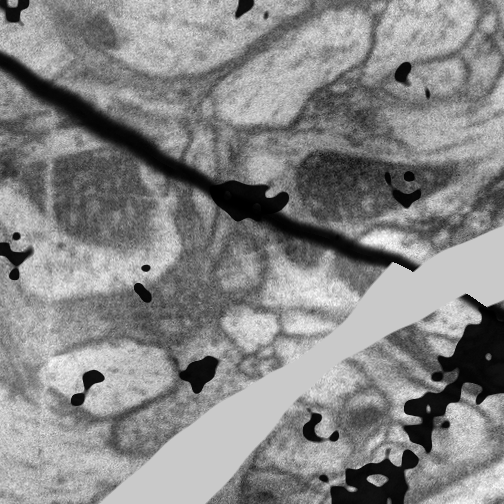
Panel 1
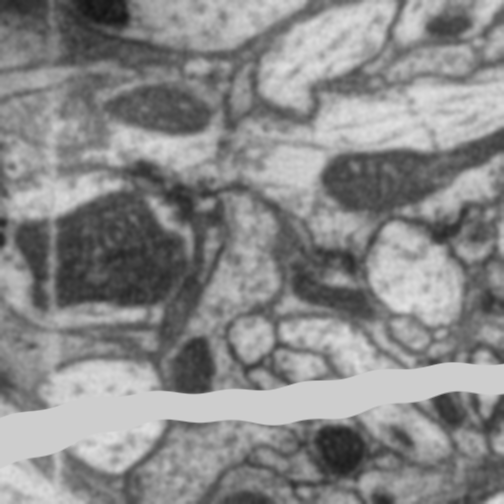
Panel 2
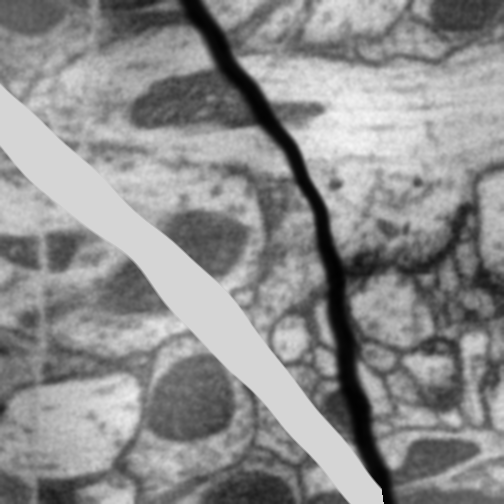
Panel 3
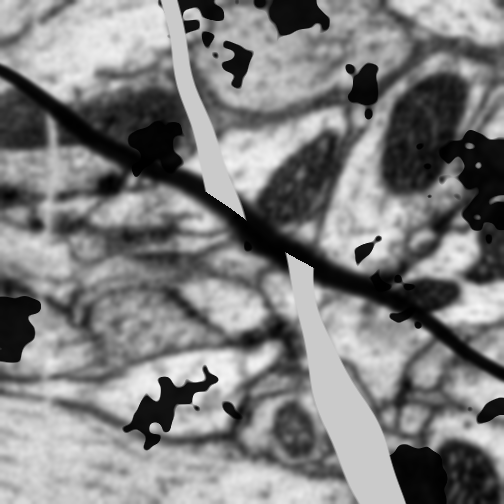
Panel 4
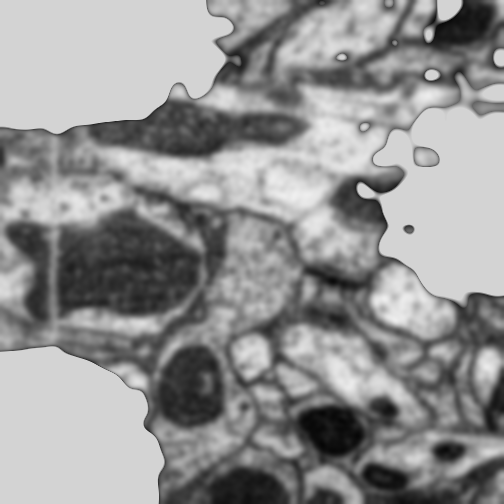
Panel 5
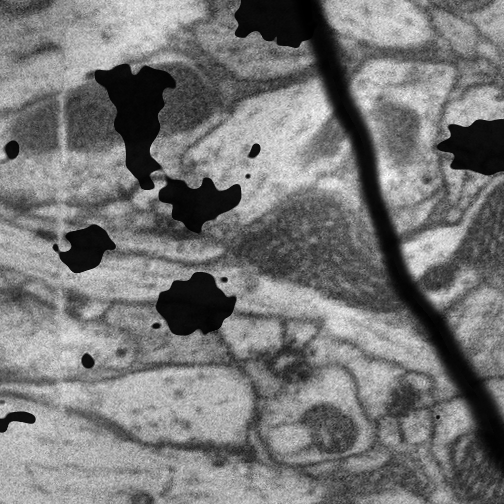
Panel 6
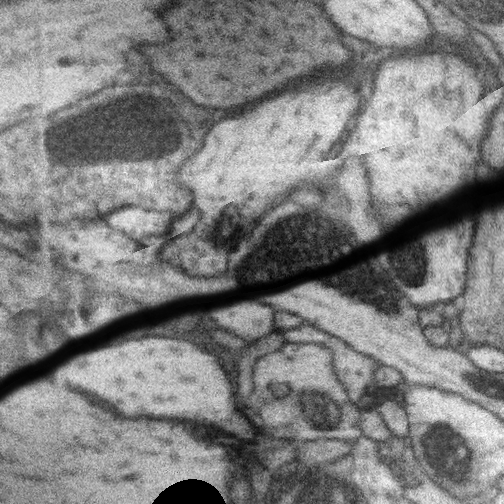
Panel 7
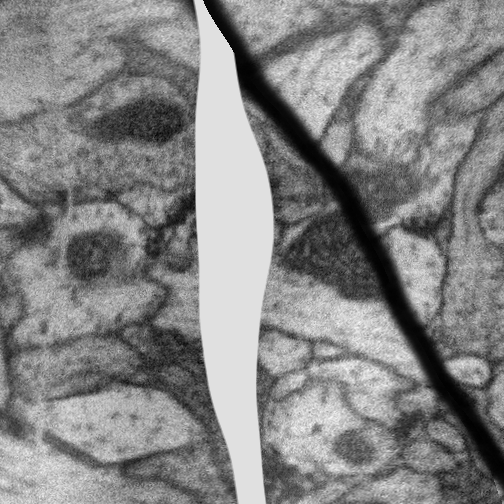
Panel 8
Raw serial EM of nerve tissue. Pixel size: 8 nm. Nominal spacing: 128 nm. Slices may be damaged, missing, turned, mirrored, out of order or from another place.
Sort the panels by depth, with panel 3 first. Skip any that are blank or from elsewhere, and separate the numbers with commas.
3, 5, 2, 1, 8, 7, 6, 4

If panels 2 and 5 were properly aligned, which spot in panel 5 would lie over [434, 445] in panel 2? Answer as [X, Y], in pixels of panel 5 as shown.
[431, 424]

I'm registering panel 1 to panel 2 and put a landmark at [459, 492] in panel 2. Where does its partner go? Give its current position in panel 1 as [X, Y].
[471, 451]

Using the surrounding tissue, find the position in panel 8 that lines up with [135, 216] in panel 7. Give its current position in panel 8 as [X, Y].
[145, 203]

